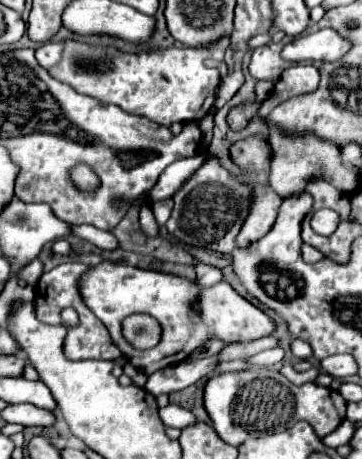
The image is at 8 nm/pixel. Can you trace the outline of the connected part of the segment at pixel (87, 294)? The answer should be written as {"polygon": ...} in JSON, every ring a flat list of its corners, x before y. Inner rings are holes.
{"polygon":[[102,261,82,273,78,289,88,309,106,325,112,341,118,345,122,355,128,357,128,361,144,375,152,375,168,367,170,363,184,361,208,337,218,337,224,343,236,343,260,339,274,331,272,319,262,309,240,297,226,281,220,281,218,285,202,291,202,317,192,313,192,301,200,295,196,283,168,273,144,271,122,263],[130,313,152,313,160,321,162,339,154,349,138,351,124,341,120,333,120,323]]}

